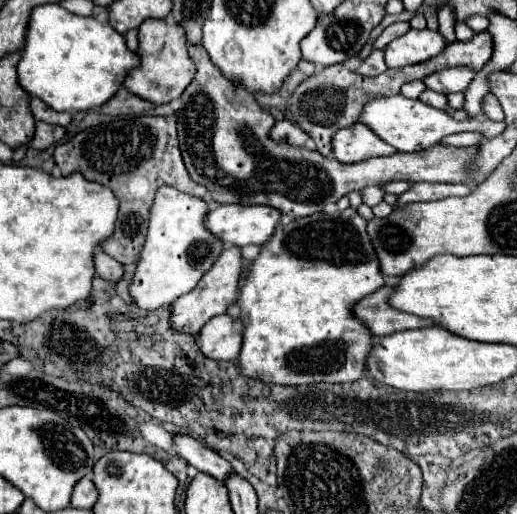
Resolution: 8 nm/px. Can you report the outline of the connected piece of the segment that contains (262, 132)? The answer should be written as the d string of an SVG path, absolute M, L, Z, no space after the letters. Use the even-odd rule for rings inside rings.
M188 45L188 55L196 63L196 77L182 93L184 107L176 113L178 143L192 181L204 185L216 203L268 205L282 215L308 217L322 211L328 203L336 203L342 195L368 185L384 185L390 181L470 181L468 161L478 153L476 147L434 145L416 153L396 151L388 157L344 165L318 151L276 143L270 139L270 129L276 119L264 111L254 97L232 89L232 85L216 73L202 45Z

